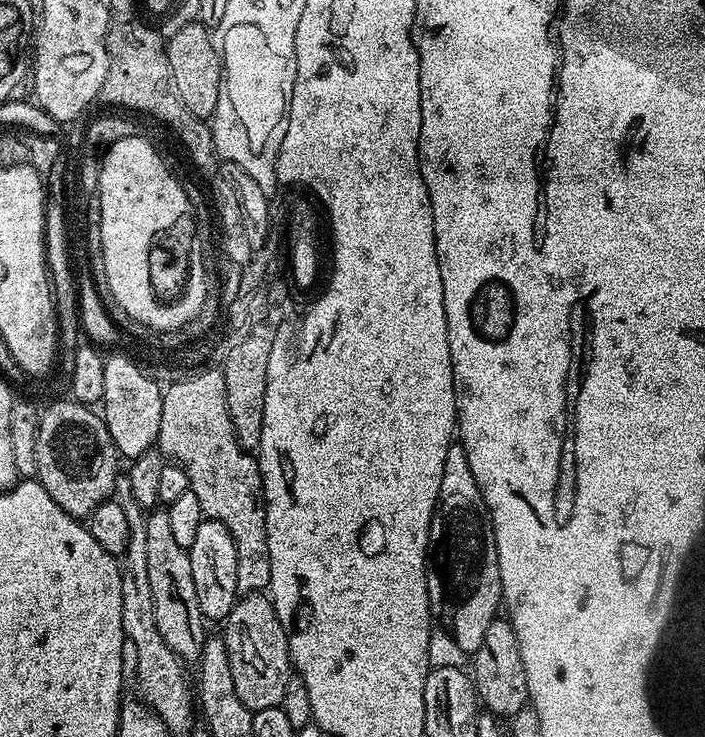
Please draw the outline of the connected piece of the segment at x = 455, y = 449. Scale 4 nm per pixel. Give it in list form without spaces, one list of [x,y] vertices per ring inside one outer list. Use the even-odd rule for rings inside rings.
[[[459,442],[452,443],[450,450],[446,450],[446,467],[442,470],[442,490],[438,494],[438,502],[430,522],[426,590],[435,623],[446,626],[454,642],[462,646],[465,654],[475,654],[482,646],[482,638],[486,638],[486,629],[490,627],[490,622],[497,619],[499,612],[496,611],[501,611],[502,593],[492,519],[482,498],[482,490],[478,490],[478,482],[474,482],[474,474],[470,471],[466,450]]]

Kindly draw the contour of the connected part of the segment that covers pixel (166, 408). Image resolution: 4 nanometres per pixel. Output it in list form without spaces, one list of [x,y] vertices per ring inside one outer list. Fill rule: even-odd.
[[[211,367],[205,376],[196,376],[177,388],[172,388],[168,398],[162,397],[162,426],[158,447],[169,461],[180,464],[186,470],[188,487],[198,498],[205,517],[222,522],[234,537],[238,554],[238,593],[260,594],[270,582],[270,546],[266,546],[266,518],[260,490],[260,462],[249,449],[240,447],[230,422],[230,410],[226,406],[226,382],[219,367]]]

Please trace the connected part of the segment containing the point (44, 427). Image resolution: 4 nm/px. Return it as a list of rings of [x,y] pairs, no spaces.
[[[73,398],[58,400],[40,413],[38,434],[36,435],[36,478],[50,494],[54,502],[66,510],[72,517],[84,520],[99,504],[109,499],[115,491],[116,481],[119,479],[118,462],[120,455],[116,451],[113,439],[110,438],[108,427],[103,417],[96,413],[89,405],[84,405]]]

